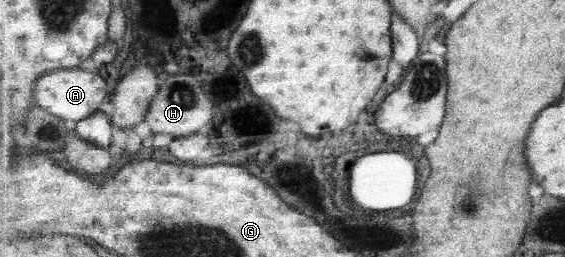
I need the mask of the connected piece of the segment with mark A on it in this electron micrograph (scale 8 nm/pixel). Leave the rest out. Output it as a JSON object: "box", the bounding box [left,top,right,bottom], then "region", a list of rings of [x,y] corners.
{"box":[34,66,111,124],"region":[[[85,66],[58,69],[48,72],[37,80],[34,104],[66,122],[77,124],[106,109],[110,97],[110,86],[111,84],[106,82],[104,74],[86,69]]]}

